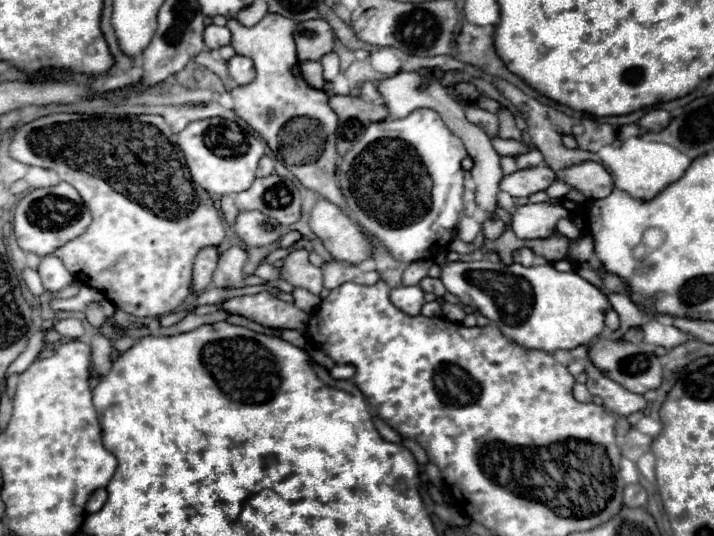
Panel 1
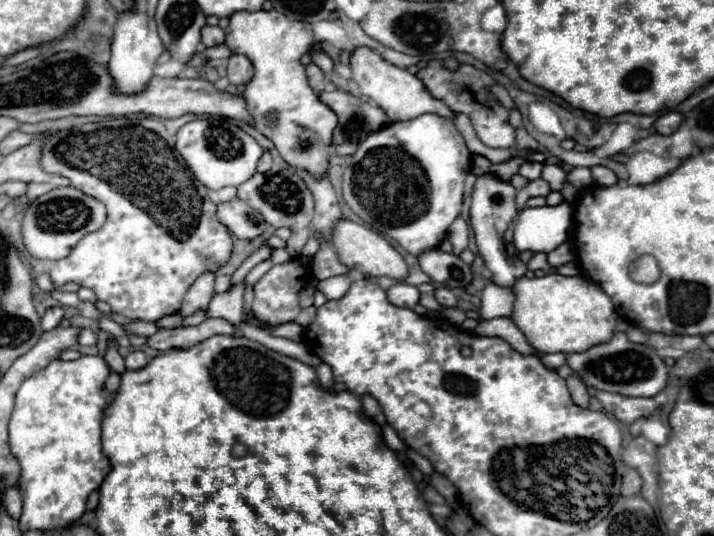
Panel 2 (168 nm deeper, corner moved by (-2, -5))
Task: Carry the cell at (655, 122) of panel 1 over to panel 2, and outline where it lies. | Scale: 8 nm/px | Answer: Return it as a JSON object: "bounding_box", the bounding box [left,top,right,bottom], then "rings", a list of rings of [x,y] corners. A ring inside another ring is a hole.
{"bounding_box":[654,111,684,135],"rings":[[[670,111],[670,113],[662,115],[662,117],[654,123],[654,131],[660,133],[660,135],[670,135],[670,133],[674,133],[674,131],[680,127],[682,119],[684,119],[682,113],[678,113],[678,111]]]}

